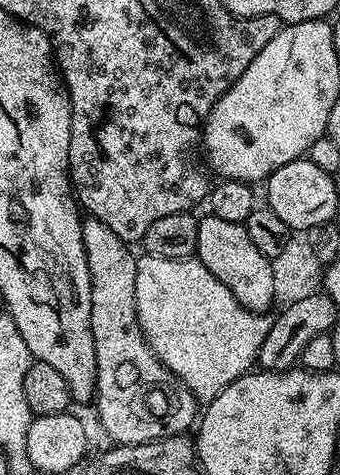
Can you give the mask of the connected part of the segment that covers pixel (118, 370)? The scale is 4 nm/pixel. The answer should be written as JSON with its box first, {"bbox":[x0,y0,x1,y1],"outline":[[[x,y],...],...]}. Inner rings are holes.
{"bbox":[83,216,197,445],"outline":[[[88,216],[83,221],[83,242],[85,259],[89,263],[91,280],[91,330],[93,347],[97,355],[97,383],[93,408],[99,416],[99,425],[112,437],[115,445],[140,445],[159,441],[162,437],[178,437],[188,432],[187,428],[197,421],[195,396],[164,367],[157,355],[149,347],[137,319],[137,257],[131,254],[132,246],[121,240],[105,223]],[[155,393],[155,401],[147,401],[147,396]]]}

